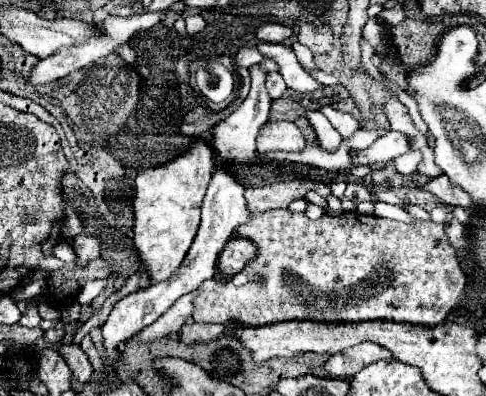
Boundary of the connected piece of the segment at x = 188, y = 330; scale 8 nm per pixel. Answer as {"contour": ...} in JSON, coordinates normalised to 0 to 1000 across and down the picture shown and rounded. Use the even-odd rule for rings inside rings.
{"contour":[[[389,806],[377,826],[372,826],[372,856],[381,866],[397,866],[397,861],[426,861],[442,846],[451,846],[463,826],[459,821],[422,821],[422,816],[401,816],[397,806]]]}

